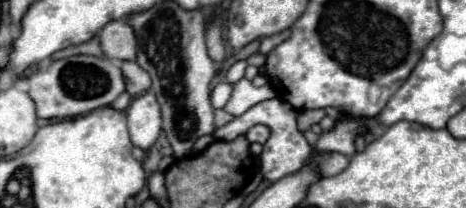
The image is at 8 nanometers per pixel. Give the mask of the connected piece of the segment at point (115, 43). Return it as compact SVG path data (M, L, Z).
M123 19L121 21L111 21L107 23L101 33L101 47L105 57L109 59L119 59L119 61L133 61L137 55L137 39L135 31L131 25L127 25Z

